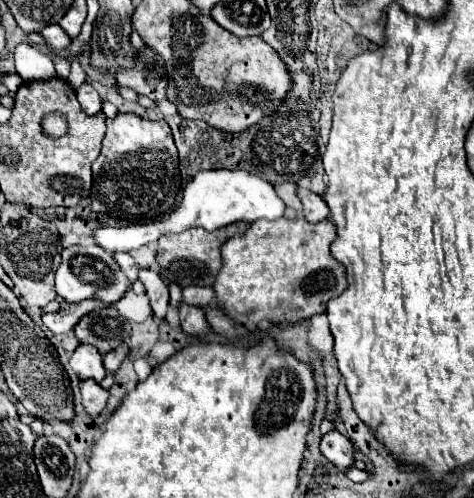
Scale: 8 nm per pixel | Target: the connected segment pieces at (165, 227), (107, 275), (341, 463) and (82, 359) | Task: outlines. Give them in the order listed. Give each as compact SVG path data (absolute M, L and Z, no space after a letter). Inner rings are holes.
M225 169L199 171L193 177L193 181L185 187L181 207L175 209L169 219L145 227L147 229L145 241L157 241L161 235L179 233L189 227L203 227L207 231L215 231L235 221L247 221L247 223L253 223L257 219L275 221L281 219L283 213L285 213L285 203L275 193L275 187L263 179L257 179L257 175L245 175L243 171L225 171Z
M87 245L87 247L67 247L63 249L63 259L61 265L55 271L55 289L57 295L63 297L69 303L79 303L83 299L91 299L97 297L101 299L105 305L111 305L115 301L119 301L125 293L127 293L127 279L121 273L119 265L113 259L113 253L101 249L99 245Z
M331 429L327 435L323 435L321 453L339 469L353 465L353 443L337 429Z
M79 345L73 351L69 365L81 381L93 379L93 381L101 383L105 377L105 367L103 367L101 355L93 345Z

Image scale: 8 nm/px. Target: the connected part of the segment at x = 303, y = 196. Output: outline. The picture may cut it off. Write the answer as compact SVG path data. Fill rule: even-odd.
M303 187L297 189L297 195L299 195L301 203L303 203L305 219L309 223L321 223L321 221L325 221L329 217L329 207L327 207L327 203L319 195L315 195L311 191L305 191Z

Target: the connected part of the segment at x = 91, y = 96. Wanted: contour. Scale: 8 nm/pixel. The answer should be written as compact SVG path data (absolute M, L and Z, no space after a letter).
M83 83L83 85L77 89L77 101L79 101L81 109L83 109L85 113L89 113L89 115L101 111L101 97L99 97L99 93L97 93L89 83Z

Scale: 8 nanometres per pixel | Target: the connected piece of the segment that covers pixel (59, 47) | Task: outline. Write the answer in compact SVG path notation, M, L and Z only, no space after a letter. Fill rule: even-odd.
M49 25L49 27L45 27L45 29L41 31L41 37L45 39L47 47L49 47L51 51L55 51L55 53L67 49L67 45L71 43L69 35L65 35L65 31L63 31L59 25Z

